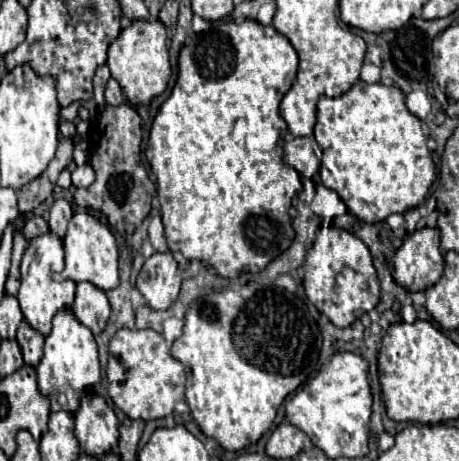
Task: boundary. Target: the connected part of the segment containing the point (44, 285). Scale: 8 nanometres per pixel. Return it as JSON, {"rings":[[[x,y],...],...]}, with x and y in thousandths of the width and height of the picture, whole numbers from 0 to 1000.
{"rings":[[[113,499],[74,512],[61,521],[61,534],[52,542],[48,560],[48,616],[39,629],[39,655],[48,668],[52,690],[65,698],[70,711],[83,711],[96,729],[113,711],[113,690],[126,672],[148,668],[161,655],[161,633],[166,633],[166,612],[161,607],[131,607],[131,590],[139,581],[139,529],[126,508]]]}

